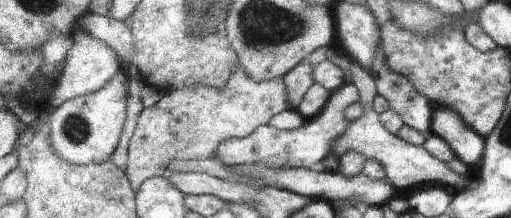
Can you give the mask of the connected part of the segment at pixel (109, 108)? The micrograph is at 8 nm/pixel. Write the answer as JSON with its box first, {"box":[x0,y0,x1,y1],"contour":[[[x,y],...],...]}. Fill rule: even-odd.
{"box":[53,68,130,166],"contour":[[[120,68],[118,75],[104,89],[79,95],[58,107],[53,117],[53,144],[62,157],[89,166],[114,159],[129,118],[130,76],[128,71]]]}

